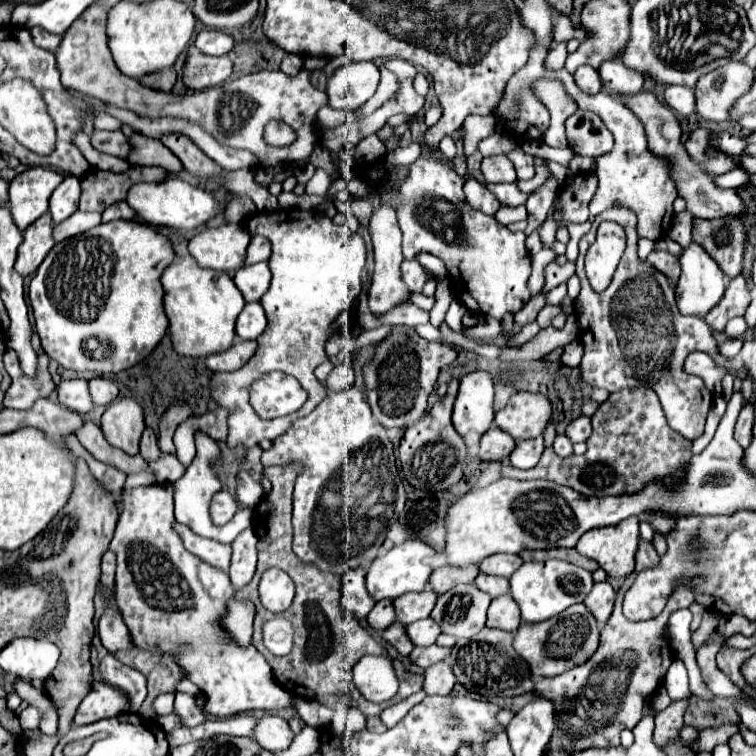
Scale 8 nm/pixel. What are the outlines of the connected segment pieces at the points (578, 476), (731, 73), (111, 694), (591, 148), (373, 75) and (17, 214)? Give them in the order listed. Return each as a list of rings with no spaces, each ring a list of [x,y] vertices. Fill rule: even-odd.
[[[645,387],[611,393],[609,399],[597,407],[591,425],[593,433],[587,439],[587,451],[583,455],[561,459],[551,447],[545,447],[541,461],[533,469],[523,471],[509,465],[503,469],[503,475],[515,479],[555,481],[585,497],[623,495],[641,491],[641,487],[647,487],[653,481],[677,483],[681,471],[685,471],[685,461],[691,457],[691,441],[667,425],[657,395]]]
[[[725,63],[723,67],[717,67],[715,71],[703,75],[695,85],[695,103],[697,113],[707,121],[725,121],[725,115],[729,115],[729,107],[743,95],[743,91],[749,91],[753,85],[755,73],[743,63]]]
[[[95,681],[93,689],[89,691],[89,695],[83,699],[77,715],[75,715],[75,725],[89,725],[93,721],[101,721],[113,715],[121,715],[123,711],[129,711],[131,703],[127,699],[127,695],[107,683]]]
[[[583,109],[575,111],[567,119],[567,139],[569,147],[577,155],[587,155],[587,157],[603,155],[613,147],[611,131],[601,123],[597,115]]]
[[[349,63],[327,79],[329,107],[355,111],[373,97],[381,73],[375,63]]]
[[[29,167],[9,181],[9,209],[21,231],[47,213],[49,197],[63,179],[63,173],[49,167]]]

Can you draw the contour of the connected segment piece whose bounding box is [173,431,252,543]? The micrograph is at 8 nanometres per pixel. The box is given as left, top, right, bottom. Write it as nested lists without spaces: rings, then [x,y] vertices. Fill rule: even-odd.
[[[201,431],[196,432],[195,445],[197,445],[195,459],[185,469],[183,477],[177,479],[177,483],[173,483],[173,491],[175,491],[175,519],[179,523],[189,525],[189,529],[195,531],[197,535],[205,535],[205,537],[217,539],[221,543],[231,543],[241,531],[245,531],[245,529],[252,526],[252,512],[241,508],[227,525],[213,527],[211,517],[209,517],[209,503],[211,503],[211,497],[217,491],[221,491],[221,479],[219,479],[219,469],[217,469],[219,463],[221,463],[221,449],[211,437],[207,437]]]

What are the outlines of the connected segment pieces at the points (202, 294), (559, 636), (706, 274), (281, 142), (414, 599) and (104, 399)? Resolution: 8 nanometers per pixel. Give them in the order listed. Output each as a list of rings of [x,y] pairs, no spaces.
[[[189,255],[185,259],[175,259],[175,263],[165,269],[161,283],[165,289],[163,307],[169,319],[169,335],[173,349],[179,355],[207,357],[231,347],[235,337],[235,319],[243,311],[245,299],[227,273],[203,269]]]
[[[583,603],[567,607],[561,615],[541,623],[521,623],[513,639],[513,649],[527,661],[531,675],[535,677],[555,677],[585,663],[595,653],[597,645],[599,645],[597,621]]]
[[[691,243],[689,247],[685,247],[679,255],[679,263],[681,263],[681,277],[677,283],[677,305],[679,311],[683,315],[705,315],[707,311],[713,309],[713,305],[719,303],[721,295],[725,293],[725,273],[721,271],[721,267],[717,265],[717,261],[699,245],[699,243]]]
[[[275,119],[265,125],[263,135],[265,135],[265,143],[273,145],[273,147],[287,147],[297,139],[295,131],[287,123],[281,123],[281,121],[275,121]]]
[[[429,587],[419,593],[401,595],[401,599],[393,601],[397,621],[401,621],[403,625],[409,625],[409,623],[429,617],[429,611],[433,609],[435,601],[437,601],[437,593],[433,593]]]
[[[91,379],[89,381],[89,395],[93,405],[109,405],[119,395],[115,381],[109,379]]]

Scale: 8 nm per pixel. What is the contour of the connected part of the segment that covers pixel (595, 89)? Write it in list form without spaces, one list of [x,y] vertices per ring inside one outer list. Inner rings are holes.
[[[583,65],[575,71],[575,83],[579,85],[581,91],[589,93],[589,95],[595,95],[601,91],[601,79],[599,79],[599,73],[589,67],[589,65]]]

